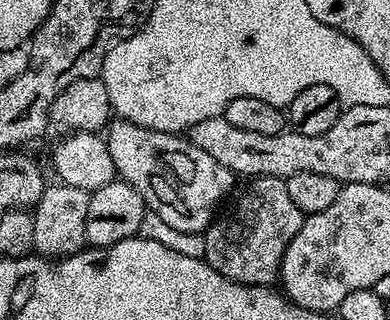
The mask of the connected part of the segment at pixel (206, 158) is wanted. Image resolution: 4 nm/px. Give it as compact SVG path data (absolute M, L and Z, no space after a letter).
M120 117L109 122L104 140L111 160L114 161L117 176L137 189L149 212L162 218L166 225L178 232L200 235L215 220L214 209L229 191L234 176L210 154L198 149L183 136L173 132L150 130Z

